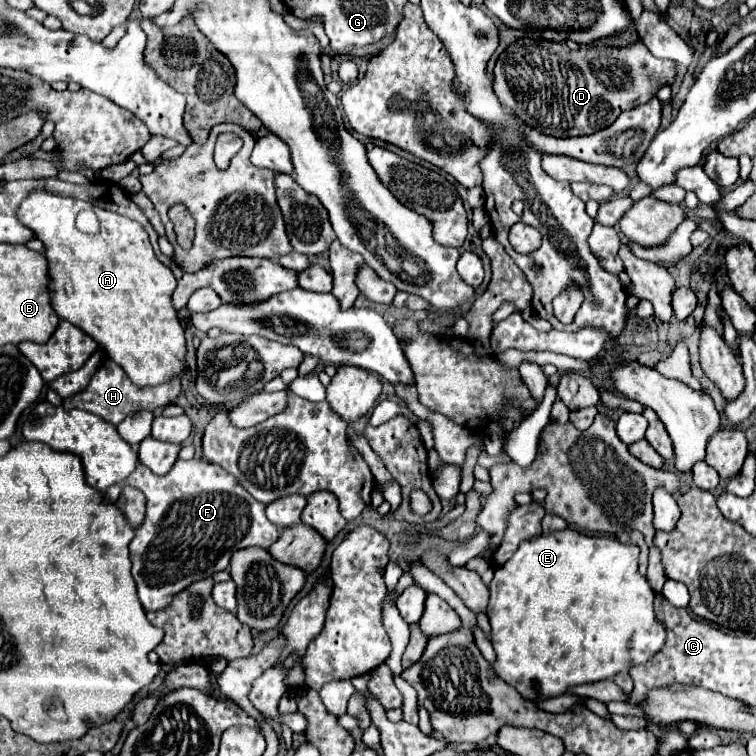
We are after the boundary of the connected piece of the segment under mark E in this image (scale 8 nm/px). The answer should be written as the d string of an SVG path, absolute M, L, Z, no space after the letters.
M570 527L554 531L550 535L538 535L534 539L524 541L518 551L502 565L494 571L494 579L490 583L490 603L488 603L488 619L492 625L492 645L496 651L496 663L492 665L494 673L504 679L508 685L516 687L518 693L526 699L526 701L534 701L534 699L546 699L546 697L556 697L566 693L566 689L570 685L582 685L582 683L594 683L594 681L602 681L602 679L612 679L616 673L630 669L632 665L638 663L646 663L662 645L664 645L664 637L666 637L666 629L660 625L660 621L656 621L654 617L654 609L652 609L652 601L654 601L654 593L650 589L650 585L646 583L646 579L638 573L638 553L640 549L636 545L630 543L620 543L618 539L612 537L592 537L592 535L584 535L580 531L574 531Z

